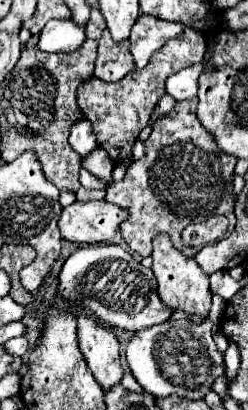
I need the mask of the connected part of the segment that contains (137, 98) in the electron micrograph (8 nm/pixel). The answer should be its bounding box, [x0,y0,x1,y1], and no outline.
[77,28,205,164]

